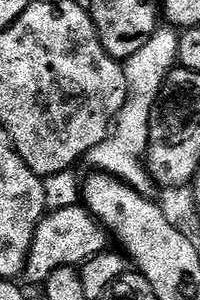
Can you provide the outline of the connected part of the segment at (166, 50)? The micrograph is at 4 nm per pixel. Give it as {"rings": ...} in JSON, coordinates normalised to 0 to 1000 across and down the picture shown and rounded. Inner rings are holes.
{"rings":[[[805,83],[785,90],[770,123],[750,123],[750,137],[730,137],[730,150],[710,150],[710,163],[670,177],[670,190],[615,200],[640,320],[610,363],[580,380],[570,420],[540,443],[535,470],[470,517],[470,530],[500,540],[505,573],[565,583],[575,597],[600,597],[690,643],[735,653],[755,653],[770,637],[760,580],[740,573],[750,403],[780,370],[780,343],[800,333],[800,300],[840,267],[840,247],[885,233],[900,120],[905,107],[875,87]]]}

